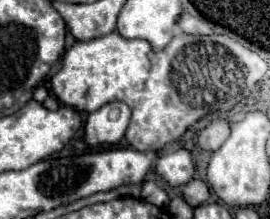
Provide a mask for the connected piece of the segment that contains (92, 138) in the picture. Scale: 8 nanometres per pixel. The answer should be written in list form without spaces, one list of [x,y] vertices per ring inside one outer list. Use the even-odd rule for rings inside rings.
[[[112,101],[88,115],[84,125],[84,141],[90,147],[114,145],[124,137],[130,121],[130,109],[122,101]]]

